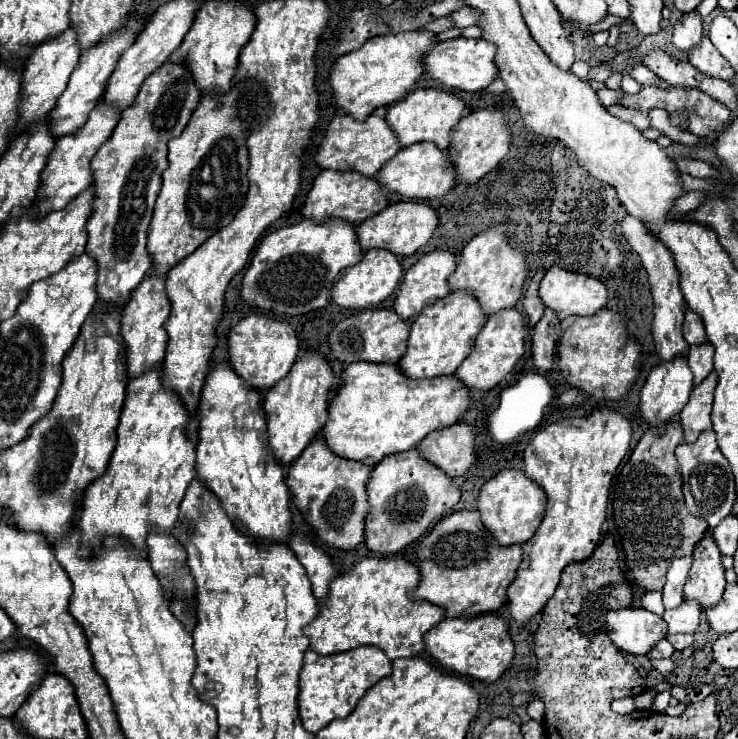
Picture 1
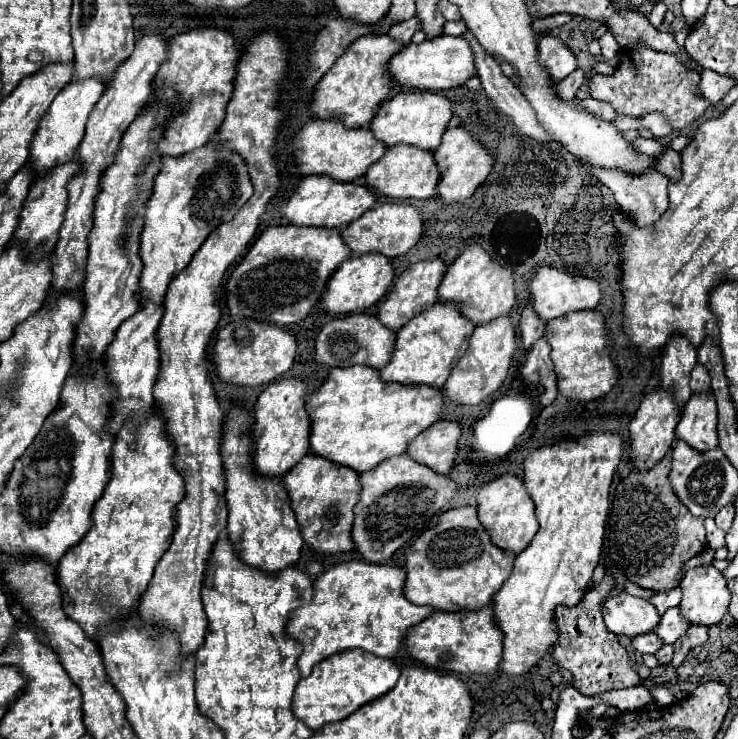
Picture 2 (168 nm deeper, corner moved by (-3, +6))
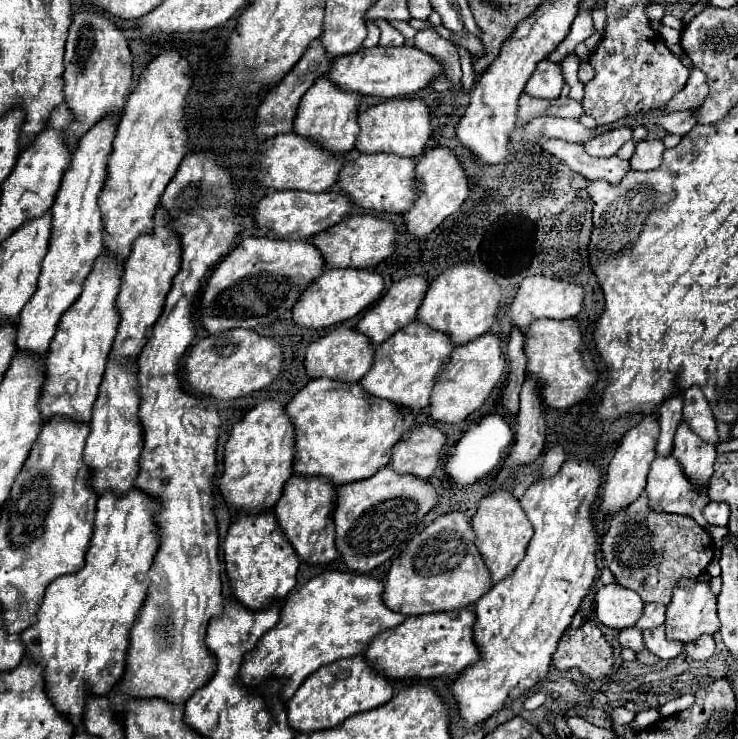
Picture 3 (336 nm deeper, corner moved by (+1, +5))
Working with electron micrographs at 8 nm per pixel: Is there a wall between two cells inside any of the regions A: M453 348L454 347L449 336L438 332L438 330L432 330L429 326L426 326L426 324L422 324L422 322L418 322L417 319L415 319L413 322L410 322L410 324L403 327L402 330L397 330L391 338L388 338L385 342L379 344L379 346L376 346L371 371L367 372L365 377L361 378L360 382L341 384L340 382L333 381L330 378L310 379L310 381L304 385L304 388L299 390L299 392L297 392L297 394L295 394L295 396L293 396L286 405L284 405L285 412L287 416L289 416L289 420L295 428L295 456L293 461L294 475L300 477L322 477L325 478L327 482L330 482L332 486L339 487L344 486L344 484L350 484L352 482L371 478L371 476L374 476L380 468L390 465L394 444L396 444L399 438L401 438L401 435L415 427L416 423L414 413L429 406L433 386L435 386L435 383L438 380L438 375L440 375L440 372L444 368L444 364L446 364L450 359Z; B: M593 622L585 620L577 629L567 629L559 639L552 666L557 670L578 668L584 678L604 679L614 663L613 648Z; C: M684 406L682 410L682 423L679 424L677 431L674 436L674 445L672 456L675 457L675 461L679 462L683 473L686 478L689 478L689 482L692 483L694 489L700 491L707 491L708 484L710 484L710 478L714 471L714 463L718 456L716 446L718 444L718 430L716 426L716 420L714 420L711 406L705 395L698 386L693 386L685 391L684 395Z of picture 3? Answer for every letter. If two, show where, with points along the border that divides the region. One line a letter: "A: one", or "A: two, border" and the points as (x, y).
A: two, border (357, 383), (367, 393), (385, 399), (406, 411), (411, 410), (414, 412)
B: one
C: two, border (682, 423), (684, 422), (705, 441), (714, 445)

